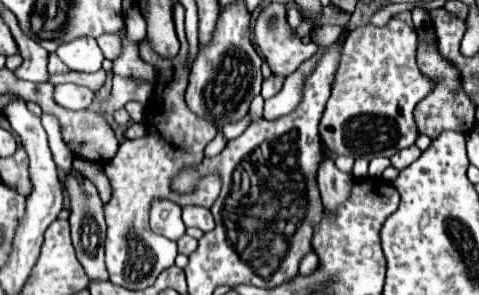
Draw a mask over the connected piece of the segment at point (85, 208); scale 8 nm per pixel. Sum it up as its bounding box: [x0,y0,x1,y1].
[64,167,108,279]

